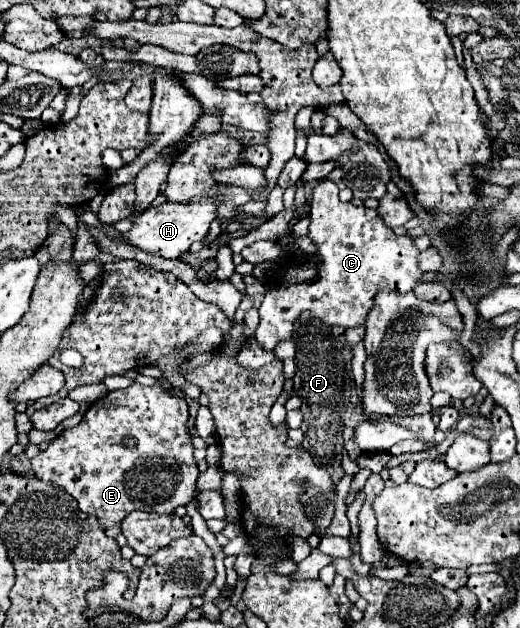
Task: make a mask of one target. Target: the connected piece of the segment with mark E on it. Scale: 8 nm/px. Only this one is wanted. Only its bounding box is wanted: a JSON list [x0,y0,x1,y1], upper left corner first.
[30,383,198,529]

